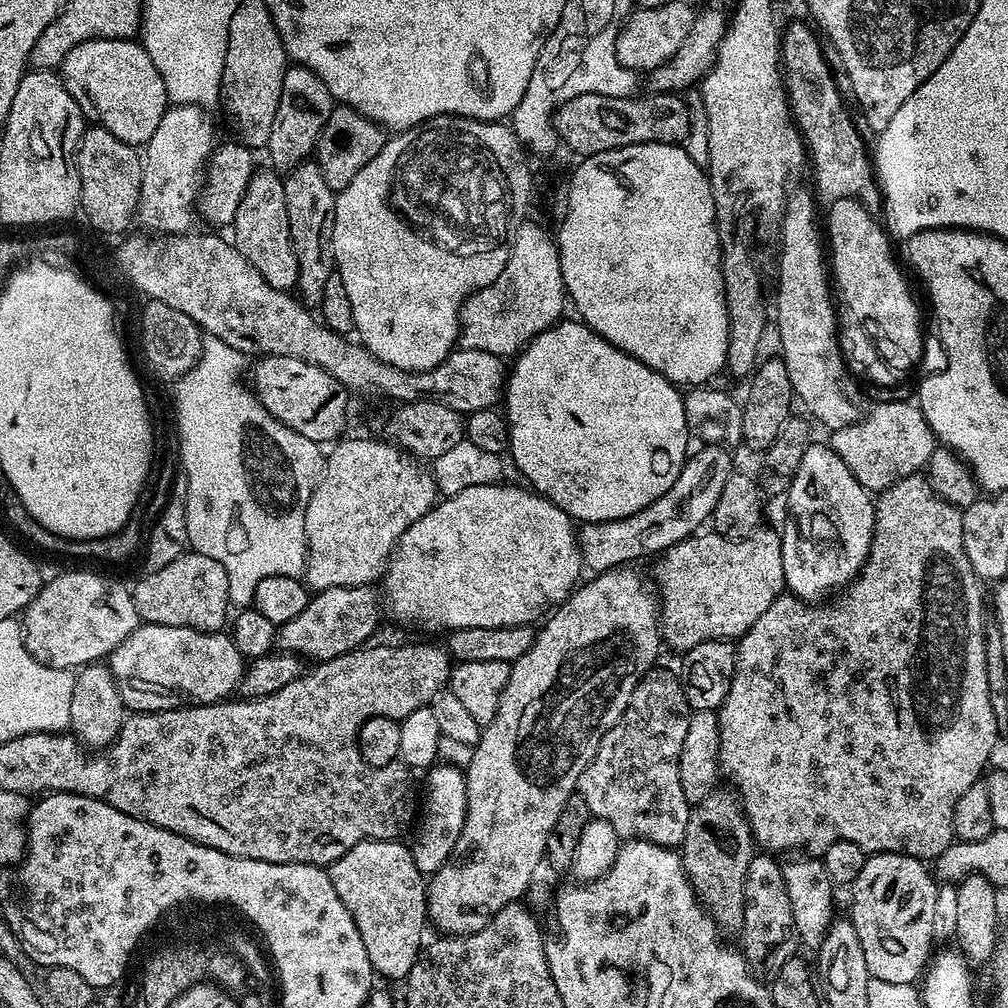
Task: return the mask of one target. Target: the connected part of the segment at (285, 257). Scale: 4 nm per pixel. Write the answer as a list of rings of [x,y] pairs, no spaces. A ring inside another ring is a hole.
[[[275,170],[268,172],[253,171],[246,186],[246,194],[238,202],[236,217],[231,227],[236,228],[234,243],[240,252],[252,263],[254,270],[270,282],[270,286],[281,290],[292,290],[297,287],[298,262],[295,260],[291,246],[290,223],[286,214],[286,194],[281,173]]]

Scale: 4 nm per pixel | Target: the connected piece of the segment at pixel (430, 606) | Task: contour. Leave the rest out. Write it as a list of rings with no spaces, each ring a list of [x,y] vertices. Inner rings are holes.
[[[507,482],[470,486],[458,494],[441,499],[435,508],[430,509],[422,518],[418,518],[418,522],[411,524],[396,541],[395,549],[390,556],[390,563],[382,576],[382,580],[384,579],[382,604],[387,615],[389,612],[394,619],[401,620],[404,624],[413,624],[416,628],[425,628],[428,632],[442,631],[443,633],[445,630],[454,628],[509,628],[519,624],[531,625],[532,620],[538,619],[539,621],[549,610],[563,604],[582,580],[580,545],[576,543],[577,529],[574,527],[572,517],[565,514],[559,506],[553,504],[551,500],[545,500],[535,491],[524,488],[515,488]]]

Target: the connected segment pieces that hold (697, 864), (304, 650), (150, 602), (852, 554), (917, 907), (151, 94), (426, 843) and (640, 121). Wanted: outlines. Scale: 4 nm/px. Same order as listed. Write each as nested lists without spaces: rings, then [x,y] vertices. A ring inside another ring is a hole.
[[[713,790],[706,798],[691,805],[684,841],[678,849],[680,861],[696,892],[696,899],[721,933],[744,931],[744,883],[746,866],[754,855],[752,831],[737,801],[729,792]]]
[[[368,586],[358,588],[325,588],[309,599],[302,614],[290,618],[290,622],[279,625],[275,643],[283,651],[307,658],[312,662],[338,658],[347,652],[367,645],[376,632],[382,616],[382,604]]]
[[[188,550],[183,556],[174,558],[170,566],[162,566],[162,570],[153,572],[145,571],[143,575],[144,577],[136,585],[133,583],[130,588],[136,613],[139,614],[143,623],[182,626],[199,632],[218,632],[229,623],[228,579],[222,562],[214,562],[214,558],[206,558],[206,554]]]
[[[815,442],[800,456],[787,500],[788,521],[780,538],[784,583],[791,595],[816,602],[830,588],[847,585],[864,567],[876,517],[874,500],[831,446]]]
[[[877,852],[865,859],[858,878],[854,878],[850,885],[850,919],[854,930],[858,930],[858,942],[862,942],[862,955],[866,958],[866,970],[871,979],[915,985],[930,963],[934,947],[934,898],[938,884],[929,869],[927,872],[924,868],[927,868],[925,861],[912,856],[904,856],[900,852]]]
[[[135,39],[82,42],[64,55],[58,75],[78,102],[85,121],[110,130],[114,138],[133,146],[147,144],[170,107],[162,74],[158,74],[143,43]]]
[[[437,763],[427,769],[428,785],[422,788],[422,815],[418,820],[420,833],[416,841],[411,841],[412,857],[418,870],[431,874],[439,870],[456,851],[458,834],[462,834],[462,826],[466,818],[466,782],[464,772],[455,764]]]
[[[582,94],[578,98],[570,98],[553,112],[553,124],[557,137],[563,142],[563,145],[565,142],[570,151],[577,152],[577,157],[580,158],[631,144],[680,144],[683,142],[688,137],[688,127],[690,126],[688,104],[685,101],[680,101],[681,97],[676,94],[647,95],[629,98],[626,96]]]

